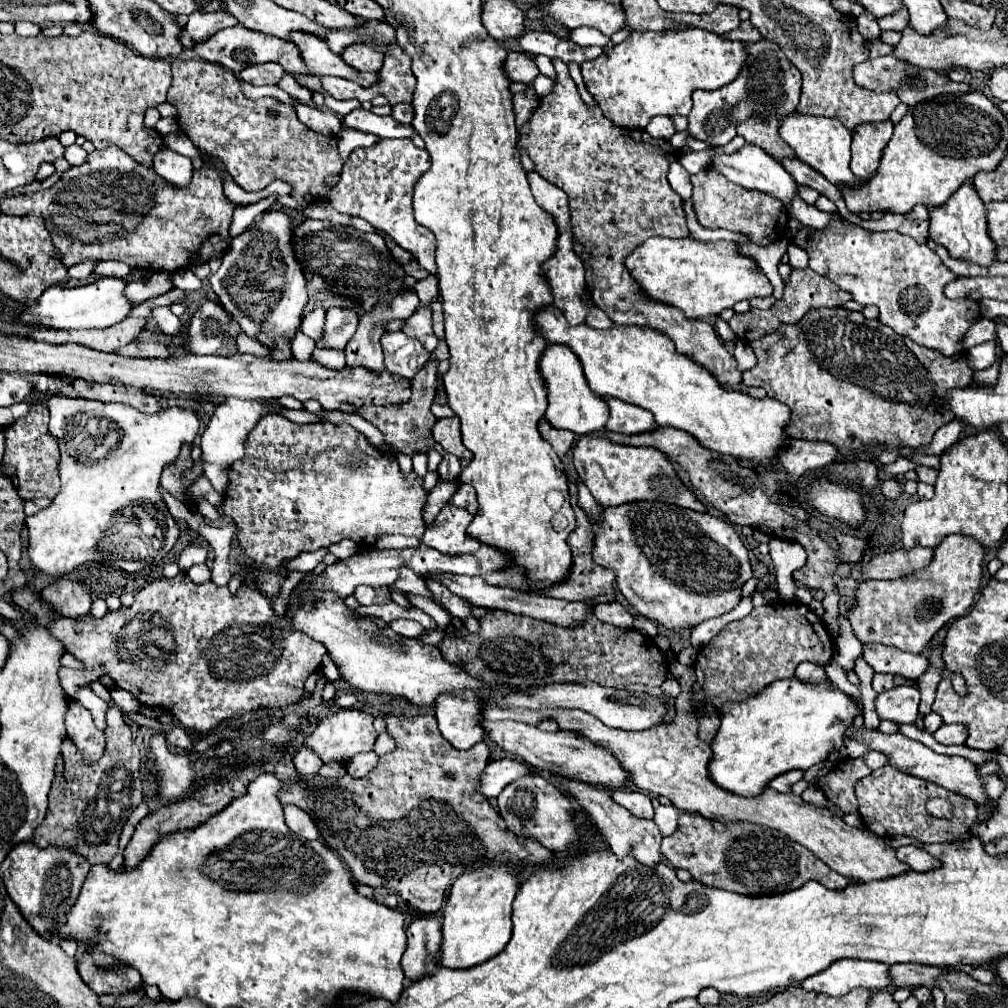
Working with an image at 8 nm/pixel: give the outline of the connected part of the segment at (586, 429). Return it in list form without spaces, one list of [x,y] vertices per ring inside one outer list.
[[[549,344],[539,360],[539,374],[547,386],[549,406],[547,406],[545,418],[551,426],[571,430],[575,434],[591,434],[591,432],[599,432],[605,428],[605,422],[609,418],[609,408],[605,406],[605,402],[599,396],[595,396],[589,390],[589,384],[585,380],[579,358],[575,356],[575,352],[569,346]]]

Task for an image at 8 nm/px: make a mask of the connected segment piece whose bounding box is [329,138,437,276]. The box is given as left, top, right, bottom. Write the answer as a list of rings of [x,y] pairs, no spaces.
[[[409,138],[405,140],[381,140],[371,148],[355,148],[341,170],[339,184],[329,192],[329,202],[337,212],[361,216],[371,226],[387,232],[401,248],[405,248],[429,274],[437,274],[435,264],[435,236],[429,228],[421,226],[413,218],[413,186],[425,170],[429,170],[431,158],[427,150],[415,148]]]

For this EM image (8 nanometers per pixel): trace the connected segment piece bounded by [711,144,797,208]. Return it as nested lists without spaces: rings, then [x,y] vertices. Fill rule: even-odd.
[[[745,144],[737,154],[719,154],[717,158],[713,158],[711,168],[717,170],[719,174],[723,174],[725,178],[729,178],[731,182],[743,186],[743,188],[761,190],[761,192],[771,194],[773,198],[781,200],[785,204],[785,208],[789,208],[789,202],[797,192],[797,182],[785,172],[781,162],[771,158],[763,148],[759,148],[755,144]]]

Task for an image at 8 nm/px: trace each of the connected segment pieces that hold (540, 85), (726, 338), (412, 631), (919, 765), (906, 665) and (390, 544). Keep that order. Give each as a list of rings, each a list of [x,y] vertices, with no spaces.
[[[539,74],[532,84],[539,97],[549,94],[554,86],[554,82],[543,74]]]
[[[717,318],[717,322],[715,322],[715,330],[717,330],[717,334],[721,336],[723,342],[735,342],[735,340],[737,340],[737,336],[735,336],[733,330],[729,328],[729,324],[723,322],[721,318]]]
[[[405,618],[393,620],[393,622],[389,622],[389,626],[391,626],[397,634],[407,636],[407,638],[419,638],[419,636],[425,632],[425,628],[423,628],[419,622],[415,622],[415,620],[405,620]]]
[[[853,726],[847,728],[845,732],[849,738],[859,738],[867,744],[871,744],[871,750],[877,750],[877,752],[883,752],[887,754],[889,758],[889,764],[895,766],[897,770],[905,772],[905,774],[911,774],[911,776],[919,776],[923,780],[929,780],[937,786],[943,786],[951,792],[957,792],[961,796],[967,796],[969,800],[973,800],[977,806],[983,806],[989,802],[989,796],[985,792],[985,786],[983,786],[983,780],[979,778],[977,774],[977,766],[961,756],[943,756],[943,754],[935,754],[933,750],[929,750],[927,746],[923,746],[921,742],[915,742],[915,740],[909,740],[907,736],[903,734],[881,734],[879,730],[865,730],[865,728],[859,728],[855,730]]]
[[[865,644],[863,658],[875,672],[899,674],[909,680],[917,680],[929,666],[927,656],[923,654],[913,656],[901,650],[897,652],[893,646],[881,646],[881,644]]]
[[[383,536],[381,540],[377,540],[375,548],[383,550],[383,548],[399,548],[399,546],[419,546],[421,540],[419,538],[407,538],[407,536]]]

